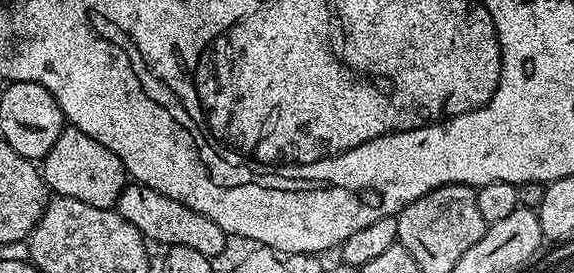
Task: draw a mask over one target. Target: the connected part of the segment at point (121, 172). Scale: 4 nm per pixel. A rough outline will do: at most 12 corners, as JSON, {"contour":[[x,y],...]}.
{"contour":[[70,126],[46,153],[54,196],[116,208],[123,161]]}

